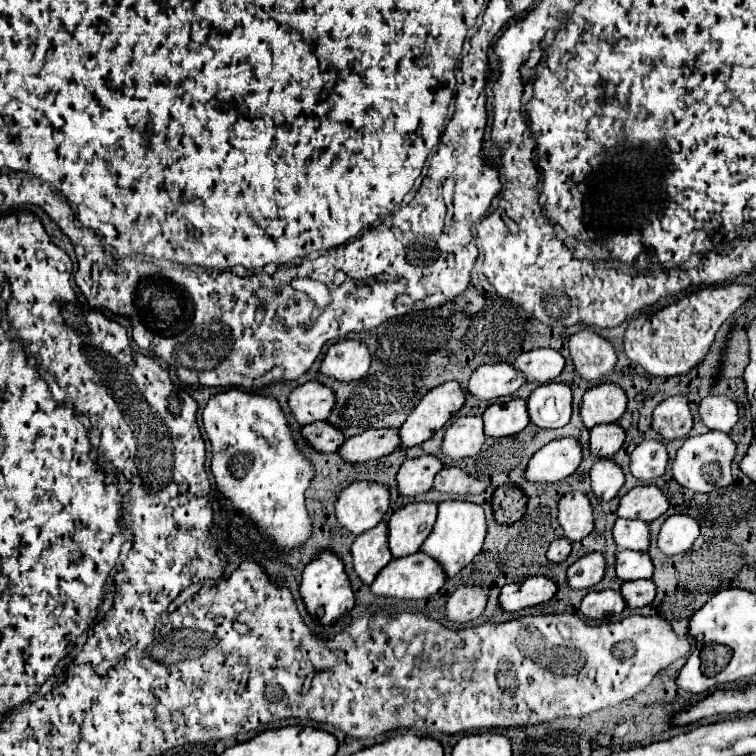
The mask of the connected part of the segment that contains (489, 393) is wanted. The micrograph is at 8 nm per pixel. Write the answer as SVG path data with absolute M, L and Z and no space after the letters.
M492 364L476 368L466 390L478 400L496 402L498 398L512 396L522 384L524 376L510 364Z

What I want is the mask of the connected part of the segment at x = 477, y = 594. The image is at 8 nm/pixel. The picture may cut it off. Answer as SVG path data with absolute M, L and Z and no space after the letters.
M460 586L450 594L446 606L444 606L444 616L450 622L462 624L478 618L484 612L486 606L486 592L482 588L472 588L472 586Z

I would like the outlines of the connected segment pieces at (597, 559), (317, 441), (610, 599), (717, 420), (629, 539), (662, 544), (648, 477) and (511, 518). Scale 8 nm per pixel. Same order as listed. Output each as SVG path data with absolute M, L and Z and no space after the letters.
M600 552L586 554L568 568L568 574L566 574L568 586L574 590L592 588L602 580L604 568L606 568L606 562L604 562L604 556Z
M312 422L302 428L302 438L316 450L316 452L336 452L344 438L342 434L330 426L328 422Z
M602 590L602 592L588 592L580 604L580 612L590 620L602 620L604 616L616 616L626 608L624 598L620 592Z
M706 396L698 404L698 414L710 430L730 432L738 422L738 404L728 396Z
M618 518L612 530L612 536L620 550L646 552L650 544L650 528L646 522L640 522L640 520Z
M674 514L660 528L658 548L666 556L676 556L680 552L690 550L690 546L698 538L698 534L700 534L700 526L692 516Z
M646 440L634 448L630 454L630 472L634 478L650 484L654 478L660 478L668 464L668 452L662 442Z
M500 486L492 494L492 510L498 524L514 524L524 516L526 496L516 486Z

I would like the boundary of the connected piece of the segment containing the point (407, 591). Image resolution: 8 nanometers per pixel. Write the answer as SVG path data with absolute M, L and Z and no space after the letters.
M416 552L390 560L370 584L370 592L396 600L424 600L434 596L444 582L446 578L440 564L430 556Z

